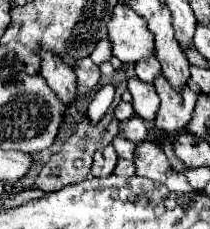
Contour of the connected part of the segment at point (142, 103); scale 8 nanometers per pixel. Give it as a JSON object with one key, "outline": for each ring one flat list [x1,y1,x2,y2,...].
{"outline":[[132,77,128,81,128,91,132,93,132,99,134,99,132,105,134,105,136,115,142,117,144,121,154,121,158,105,160,105,160,99,158,99,158,93,156,93,154,85,144,83,138,77]]}

